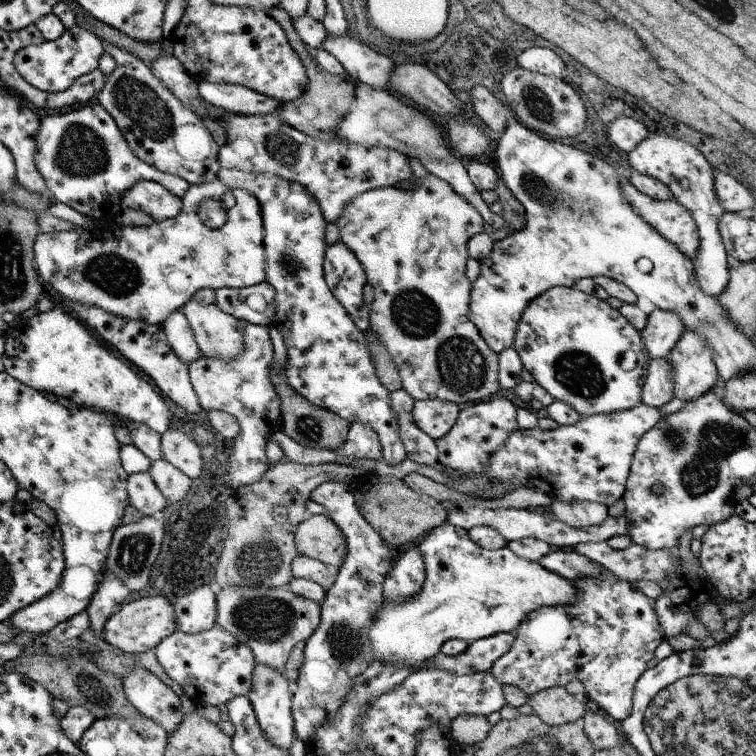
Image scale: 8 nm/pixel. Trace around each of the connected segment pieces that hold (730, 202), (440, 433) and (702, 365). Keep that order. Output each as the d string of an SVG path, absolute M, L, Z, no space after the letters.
M716 173L714 189L718 203L721 203L721 208L725 213L736 213L747 208L752 209L754 205L753 195L733 174Z
M438 399L415 400L412 418L422 432L426 432L434 440L440 440L452 430L461 409L457 404Z
M685 331L667 362L673 371L673 398L688 403L711 391L716 382L716 366L710 350L697 331Z

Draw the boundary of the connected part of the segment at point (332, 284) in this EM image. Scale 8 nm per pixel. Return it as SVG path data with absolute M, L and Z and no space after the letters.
M338 241L327 246L323 270L330 292L344 306L356 326L368 331L371 328L370 311L363 299L367 278L362 262L344 242Z

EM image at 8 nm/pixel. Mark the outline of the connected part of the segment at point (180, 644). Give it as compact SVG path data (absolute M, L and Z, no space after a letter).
M216 624L210 630L190 634L177 631L151 650L166 676L177 682L177 686L196 706L222 706L238 696L247 696L251 689L255 667L254 652L248 644L236 640L231 631Z

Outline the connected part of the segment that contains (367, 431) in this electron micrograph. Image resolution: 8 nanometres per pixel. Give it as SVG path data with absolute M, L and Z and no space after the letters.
M351 423L346 442L335 453L356 460L379 460L383 458L383 446L368 424Z

